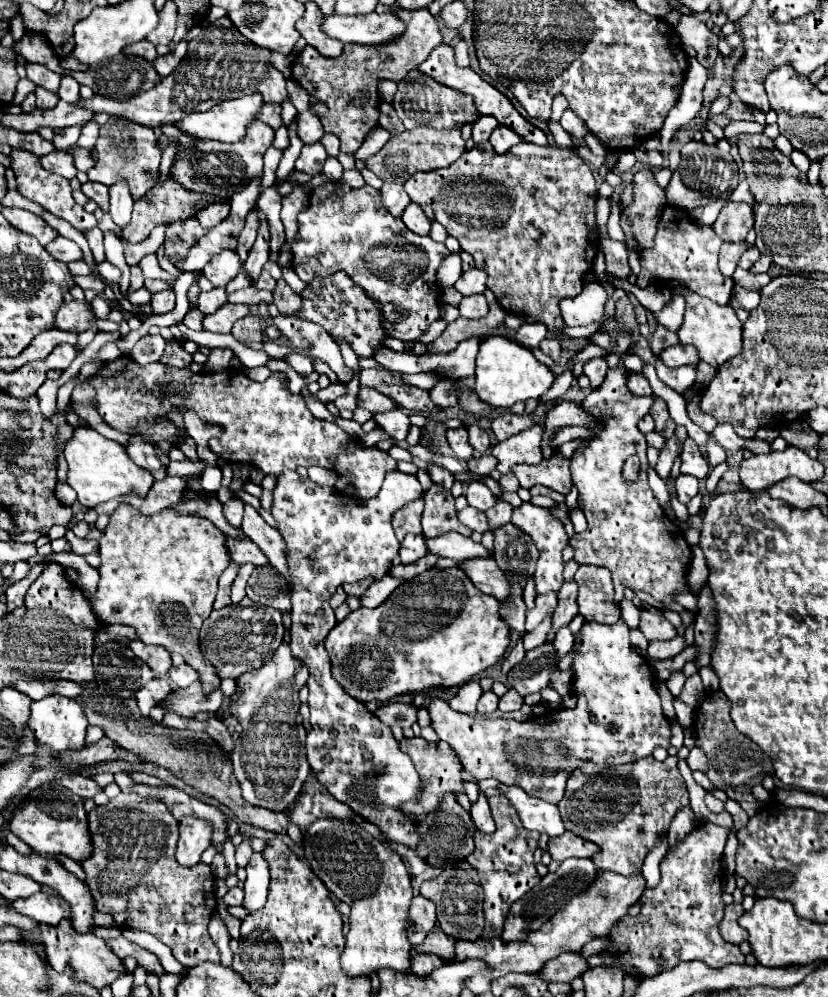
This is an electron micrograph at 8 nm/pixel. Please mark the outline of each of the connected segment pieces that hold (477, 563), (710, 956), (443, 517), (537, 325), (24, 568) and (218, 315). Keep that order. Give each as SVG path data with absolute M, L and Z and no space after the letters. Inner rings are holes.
M483 558L483 560L469 560L465 564L459 564L467 576L471 578L471 582L485 594L491 594L499 600L507 600L507 596L511 596L511 582L507 580L507 576L503 576L503 570L495 564L495 560L491 558Z
M699 824L691 830L683 844L675 852L667 854L661 862L661 882L655 888L647 888L641 896L643 908L639 916L623 916L609 938L615 944L625 946L621 962L631 964L641 978L657 976L665 970L673 970L679 962L701 960L711 968L723 968L727 964L743 964L745 956L737 944L729 944L719 934L719 922L723 918L721 900L721 858L729 830L715 824ZM661 948L661 960L653 958L653 950Z
M431 484L431 488L423 494L425 510L423 510L423 536L435 538L447 532L459 532L463 536L471 536L471 530L459 522L455 500L451 492L441 488L441 484Z
M525 322L517 332L515 340L527 348L537 348L539 342L545 338L545 326L541 322Z
M26 561L15 563L13 574L7 579L7 586L25 578L29 574L30 570L31 568Z
M223 304L223 308L219 308L219 312L213 312L203 318L203 328L209 332L229 334L233 324L239 318L245 318L247 314L249 314L249 306L245 306L245 304Z

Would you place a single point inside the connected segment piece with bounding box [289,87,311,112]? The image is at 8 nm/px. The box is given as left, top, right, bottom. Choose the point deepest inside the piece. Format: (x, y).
(301, 101)

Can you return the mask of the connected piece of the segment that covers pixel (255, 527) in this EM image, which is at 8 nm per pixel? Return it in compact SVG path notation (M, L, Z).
M245 506L241 528L249 536L249 540L253 540L267 554L269 564L275 566L291 584L291 574L287 566L287 548L283 544L283 538L279 536L279 530L271 528L253 506Z

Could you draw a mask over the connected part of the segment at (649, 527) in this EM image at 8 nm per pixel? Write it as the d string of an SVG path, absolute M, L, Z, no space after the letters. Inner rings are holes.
M623 364L609 370L605 382L581 404L601 428L593 438L583 440L583 446L579 446L571 458L573 484L579 490L579 504L589 528L583 534L575 534L569 544L575 548L575 560L579 564L595 564L611 570L617 604L621 602L625 588L643 590L661 602L687 592L691 548L677 524L665 516L659 500L647 484L647 442L645 434L639 432L637 422L649 412L655 396L633 396L625 386L628 375ZM633 454L641 458L641 476L637 484L625 484L621 468Z

